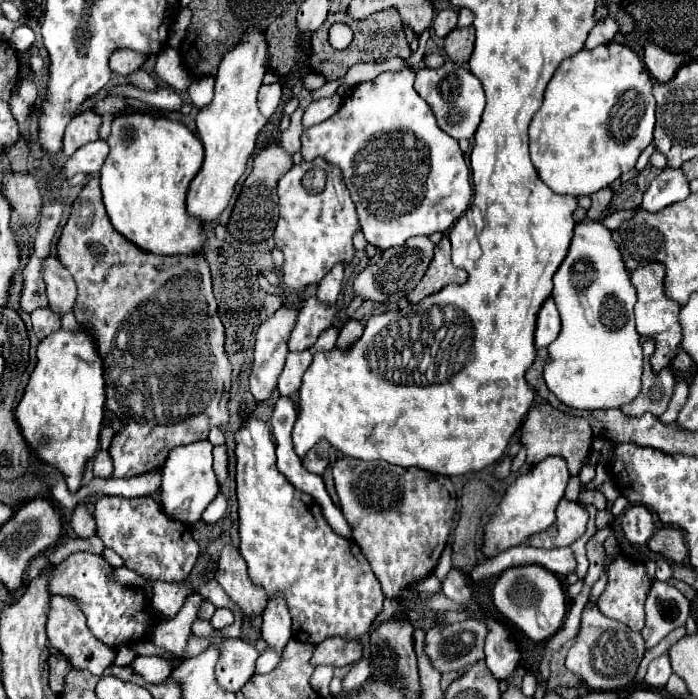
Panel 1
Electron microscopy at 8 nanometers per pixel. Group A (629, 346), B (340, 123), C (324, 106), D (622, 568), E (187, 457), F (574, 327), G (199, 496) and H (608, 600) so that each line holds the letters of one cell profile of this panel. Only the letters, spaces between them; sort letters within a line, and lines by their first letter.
A F
B
C
D H
E G

